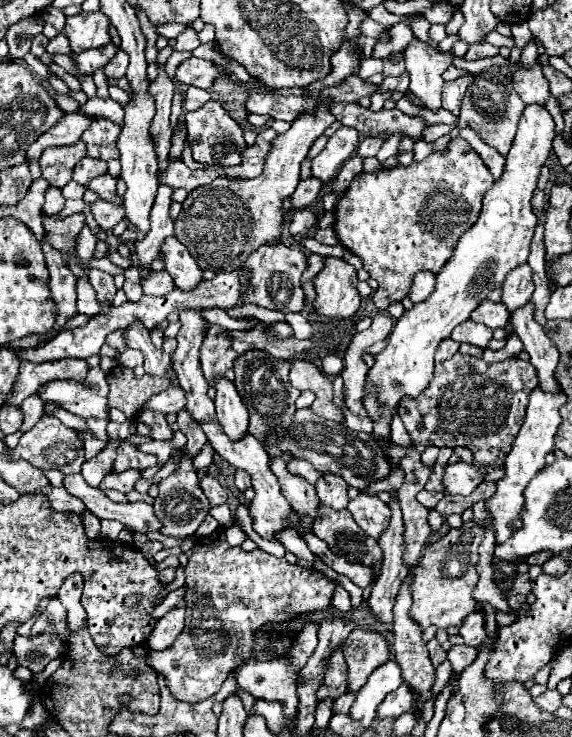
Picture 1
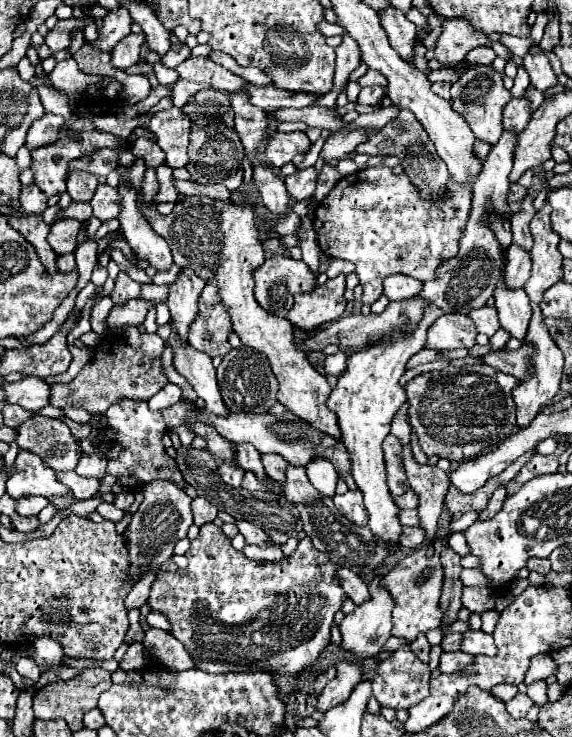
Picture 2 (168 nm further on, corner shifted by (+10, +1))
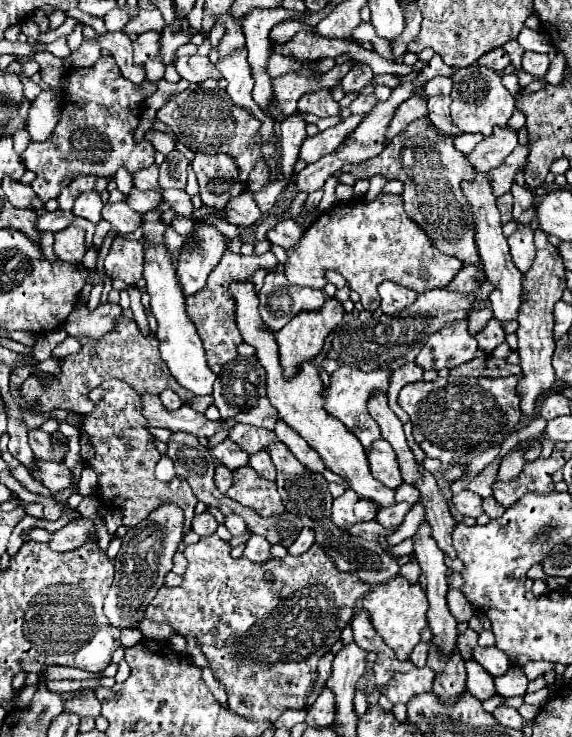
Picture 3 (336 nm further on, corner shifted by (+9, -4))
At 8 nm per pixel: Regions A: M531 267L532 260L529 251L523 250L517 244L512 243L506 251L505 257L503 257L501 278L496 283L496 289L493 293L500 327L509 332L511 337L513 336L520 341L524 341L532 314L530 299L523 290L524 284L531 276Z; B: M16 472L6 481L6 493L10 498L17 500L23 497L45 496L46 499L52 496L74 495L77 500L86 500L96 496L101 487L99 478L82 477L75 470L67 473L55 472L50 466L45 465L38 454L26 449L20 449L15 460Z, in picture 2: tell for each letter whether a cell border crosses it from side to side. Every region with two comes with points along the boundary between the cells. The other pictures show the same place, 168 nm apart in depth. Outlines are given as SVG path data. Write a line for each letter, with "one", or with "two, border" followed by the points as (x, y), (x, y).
A: two, border (506, 256), (503, 280), (509, 287), (522, 289)
B: two, border (55, 472), (55, 477), (72, 494)

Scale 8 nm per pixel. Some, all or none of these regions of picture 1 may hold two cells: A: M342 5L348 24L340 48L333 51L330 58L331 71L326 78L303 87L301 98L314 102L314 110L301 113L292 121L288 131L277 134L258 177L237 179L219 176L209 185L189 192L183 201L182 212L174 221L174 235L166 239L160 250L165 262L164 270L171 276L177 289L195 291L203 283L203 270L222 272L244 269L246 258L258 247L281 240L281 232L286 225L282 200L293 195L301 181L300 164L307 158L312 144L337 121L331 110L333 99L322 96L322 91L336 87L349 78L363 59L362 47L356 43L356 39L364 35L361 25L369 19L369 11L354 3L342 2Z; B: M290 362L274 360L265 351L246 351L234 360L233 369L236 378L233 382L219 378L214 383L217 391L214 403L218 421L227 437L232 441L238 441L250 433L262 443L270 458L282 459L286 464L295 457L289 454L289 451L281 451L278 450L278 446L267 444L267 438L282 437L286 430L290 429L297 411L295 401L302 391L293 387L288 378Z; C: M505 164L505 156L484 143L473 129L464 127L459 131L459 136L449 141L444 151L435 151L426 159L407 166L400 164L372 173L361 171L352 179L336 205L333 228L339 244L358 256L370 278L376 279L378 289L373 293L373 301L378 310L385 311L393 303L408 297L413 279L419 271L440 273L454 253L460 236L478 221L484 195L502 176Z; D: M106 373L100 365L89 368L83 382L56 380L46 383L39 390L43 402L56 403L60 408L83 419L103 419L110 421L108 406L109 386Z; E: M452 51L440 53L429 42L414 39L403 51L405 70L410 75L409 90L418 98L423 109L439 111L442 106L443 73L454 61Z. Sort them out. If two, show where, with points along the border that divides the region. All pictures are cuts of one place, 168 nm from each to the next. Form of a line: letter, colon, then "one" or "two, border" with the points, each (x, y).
A: two, border (173, 235), (185, 246), (188, 253), (203, 269)
B: two, border (233, 382), (248, 414), (248, 432)
C: two, border (458, 136), (461, 136), (467, 142), (495, 179)
D: one
E: one

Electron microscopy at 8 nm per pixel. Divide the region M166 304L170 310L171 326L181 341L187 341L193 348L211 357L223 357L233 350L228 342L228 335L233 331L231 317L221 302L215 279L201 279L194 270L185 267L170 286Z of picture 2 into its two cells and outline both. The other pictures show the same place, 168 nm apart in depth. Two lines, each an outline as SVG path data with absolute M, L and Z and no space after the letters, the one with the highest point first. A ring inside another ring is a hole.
M185 267L170 286L166 304L170 310L171 326L181 341L188 341L188 333L198 314L200 293L207 280L200 278L194 270Z
M207 281L200 293L198 314L190 326L188 341L196 350L208 356L225 356L233 350L228 335L233 331L231 317L221 302L217 281Z

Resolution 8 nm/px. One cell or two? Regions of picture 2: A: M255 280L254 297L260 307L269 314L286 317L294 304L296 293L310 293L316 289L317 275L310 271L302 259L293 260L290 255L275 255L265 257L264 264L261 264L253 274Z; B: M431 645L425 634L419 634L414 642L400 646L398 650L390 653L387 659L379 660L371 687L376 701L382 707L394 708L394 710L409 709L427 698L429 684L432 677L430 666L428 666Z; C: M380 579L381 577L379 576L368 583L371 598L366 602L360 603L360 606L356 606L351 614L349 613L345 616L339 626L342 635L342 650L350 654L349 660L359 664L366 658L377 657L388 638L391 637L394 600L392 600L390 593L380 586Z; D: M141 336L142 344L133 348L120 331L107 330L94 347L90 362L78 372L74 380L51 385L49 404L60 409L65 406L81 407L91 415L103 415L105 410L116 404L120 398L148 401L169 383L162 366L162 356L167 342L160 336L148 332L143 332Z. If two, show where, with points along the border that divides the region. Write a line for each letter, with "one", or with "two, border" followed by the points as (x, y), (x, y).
A: one
B: two, border (409, 644), (409, 649), (412, 653), (426, 663)
C: one
D: one

